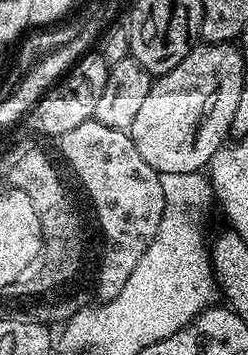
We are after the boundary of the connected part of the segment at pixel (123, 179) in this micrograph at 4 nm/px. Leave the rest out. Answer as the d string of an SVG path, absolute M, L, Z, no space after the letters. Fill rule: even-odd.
M94 117L61 136L61 157L78 167L77 181L82 181L94 205L94 214L106 241L106 251L96 263L96 294L102 302L107 302L120 296L120 288L128 284L128 276L132 276L136 264L140 264L140 256L148 252L148 244L152 244L156 236L166 206L161 174L140 157L127 131L107 128Z

